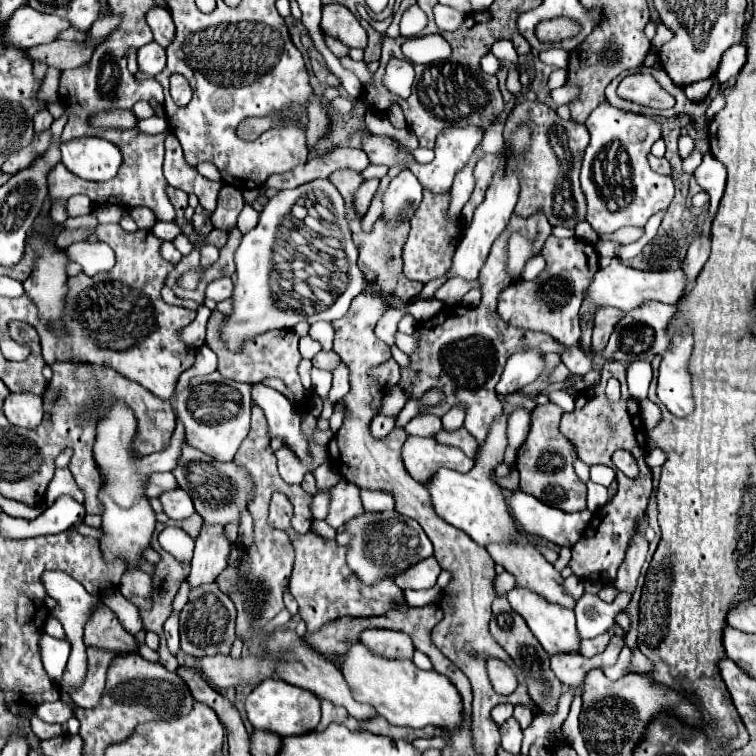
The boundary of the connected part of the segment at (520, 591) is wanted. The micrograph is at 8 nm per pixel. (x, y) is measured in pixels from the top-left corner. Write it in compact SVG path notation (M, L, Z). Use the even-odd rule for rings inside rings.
M513 588L511 592L507 592L503 596L509 600L511 608L515 612L519 612L519 616L525 618L529 630L535 634L535 638L541 642L541 646L549 654L579 650L579 636L577 636L577 628L575 628L575 612L573 610L563 608L559 604L551 604L551 602L543 600L543 596L527 590L527 588Z

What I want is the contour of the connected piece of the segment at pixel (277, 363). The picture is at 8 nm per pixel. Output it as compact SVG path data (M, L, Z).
M213 314L207 322L207 346L217 354L219 358L219 372L231 380L237 380L237 382L259 382L263 378L281 378L289 390L295 392L297 400L299 400L299 406L307 404L307 400L311 398L311 394L307 394L307 390L301 386L301 380L299 380L299 374L297 374L297 366L301 362L301 354L297 350L297 342L299 342L299 336L293 332L293 330L271 330L271 332L265 332L265 334L259 334L255 338L247 338L243 340L241 348L237 352L231 352L225 342L221 340L221 324L225 322L225 316L223 314Z

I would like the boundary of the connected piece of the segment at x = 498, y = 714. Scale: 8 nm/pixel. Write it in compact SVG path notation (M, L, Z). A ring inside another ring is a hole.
M499 704L493 708L493 720L495 724L503 724L513 716L513 706L511 704Z

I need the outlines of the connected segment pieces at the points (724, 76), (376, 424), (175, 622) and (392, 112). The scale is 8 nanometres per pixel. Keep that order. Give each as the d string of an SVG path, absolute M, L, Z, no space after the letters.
M743 44L731 46L731 48L723 54L723 60L721 60L719 70L717 70L717 74L715 74L717 80L719 80L721 84L725 84L729 78L737 76L739 70L743 68L745 60L747 60L747 50L745 50L745 46L743 46Z
M385 414L375 416L373 422L371 422L371 430L373 430L373 434L375 434L377 438L387 436L387 434L393 430L395 420L397 420L397 416L385 416Z
M171 616L165 622L165 638L167 638L167 648L173 656L177 656L179 652L179 618Z
M393 102L393 104L389 106L387 116L389 116L389 122L391 122L395 128L405 128L405 126L407 126L405 116L403 116L403 108L401 108L397 102Z

